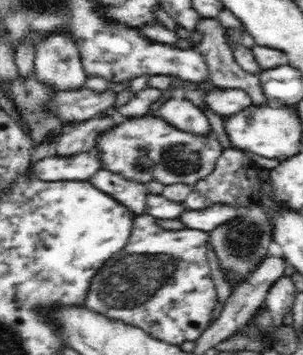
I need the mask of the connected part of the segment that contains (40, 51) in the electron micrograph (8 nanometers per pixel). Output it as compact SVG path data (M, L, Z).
M53 31L41 37L35 46L34 66L36 77L53 84L57 93L85 85L86 74L78 45L68 31Z

